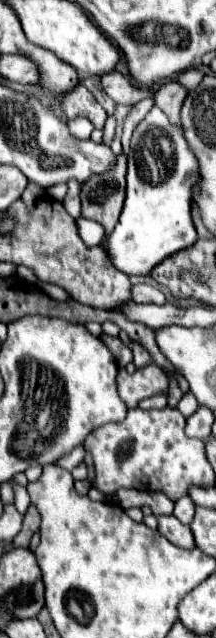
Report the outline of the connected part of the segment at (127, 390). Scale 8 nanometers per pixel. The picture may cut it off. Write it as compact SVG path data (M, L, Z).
M155 364L141 368L131 376L125 372L125 368L121 368L117 382L119 382L119 394L129 408L135 408L135 400L143 400L149 396L169 392L167 374L161 368L157 368Z

